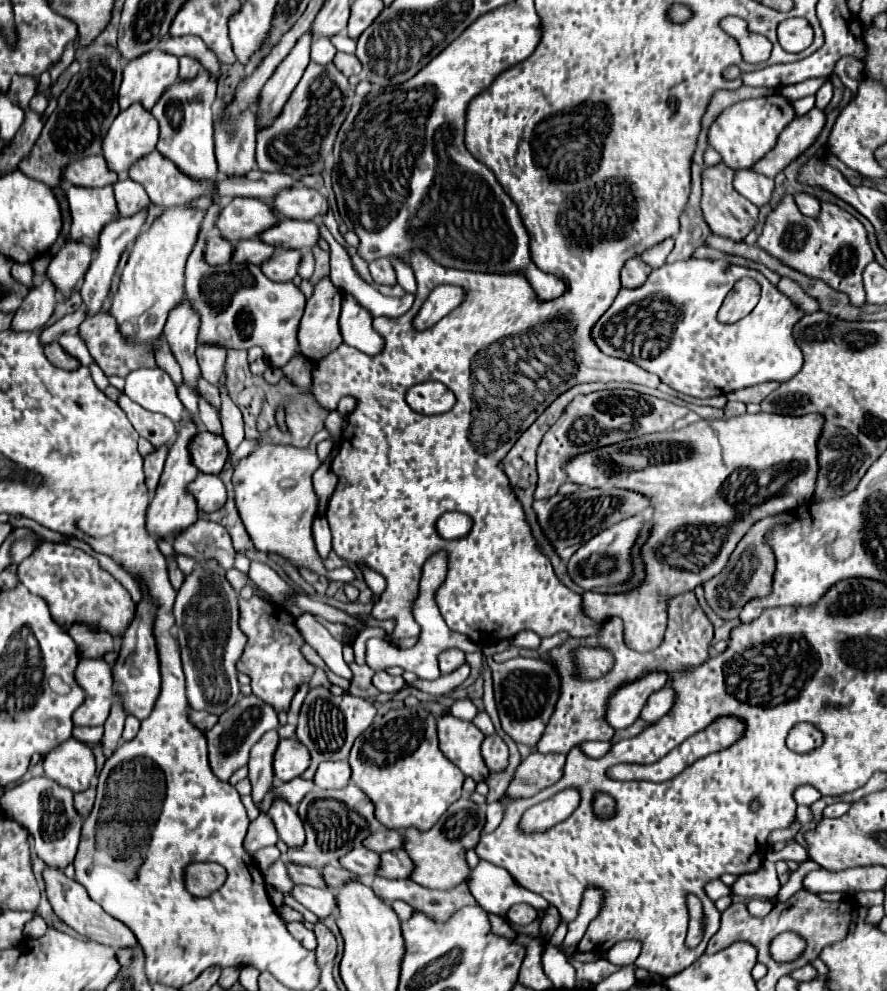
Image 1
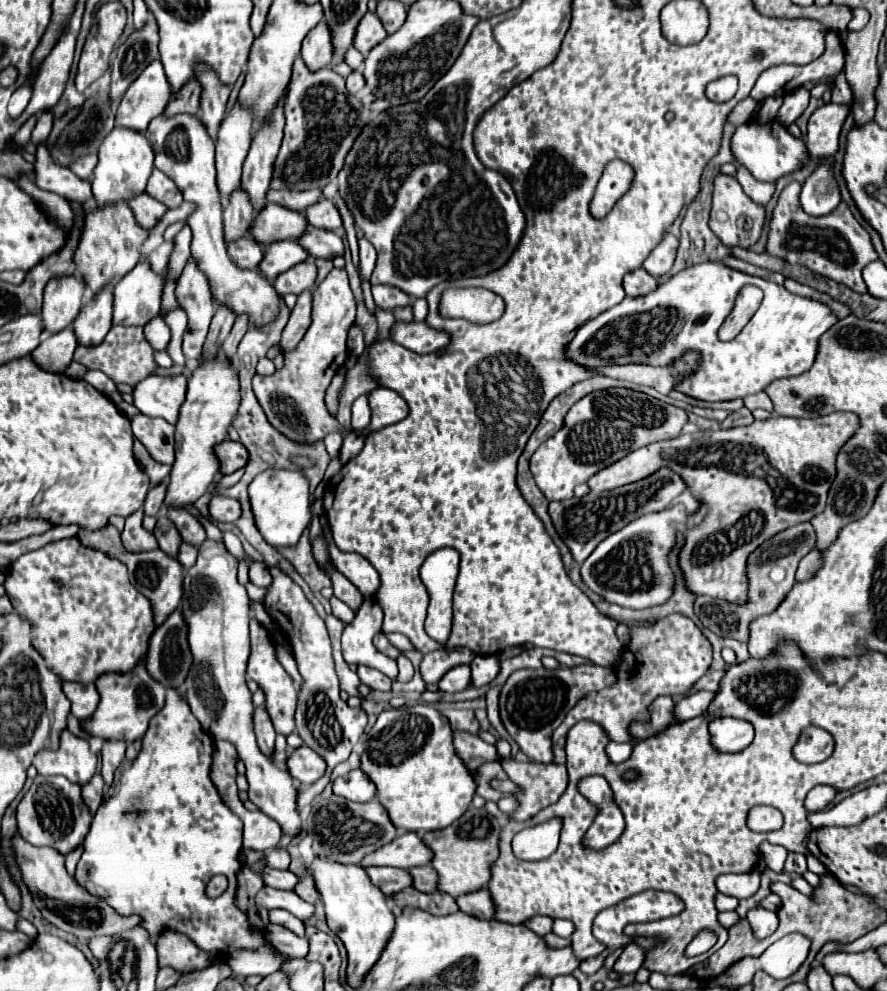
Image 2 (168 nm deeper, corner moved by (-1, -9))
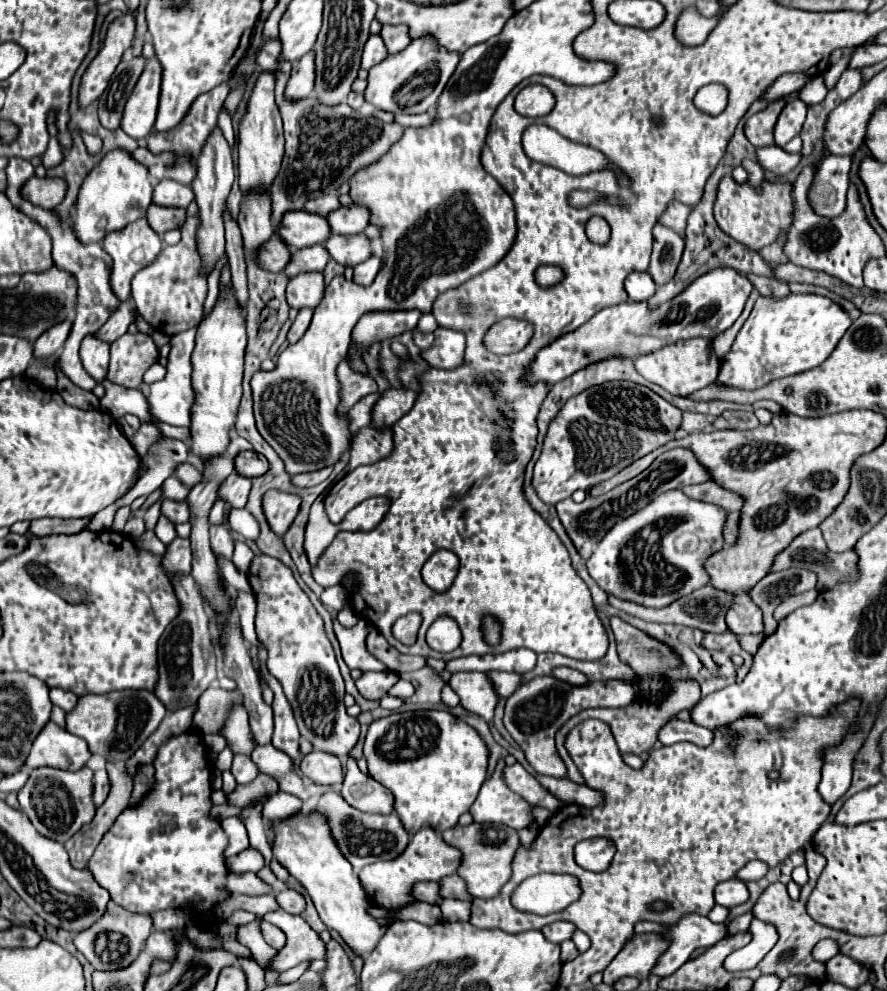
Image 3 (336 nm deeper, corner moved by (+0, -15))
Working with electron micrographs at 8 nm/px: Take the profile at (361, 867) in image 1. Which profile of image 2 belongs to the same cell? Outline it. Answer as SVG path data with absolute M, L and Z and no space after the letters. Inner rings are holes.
M366 868L374 886L378 886L386 896L398 894L404 888L412 886L412 876L408 870L400 868Z

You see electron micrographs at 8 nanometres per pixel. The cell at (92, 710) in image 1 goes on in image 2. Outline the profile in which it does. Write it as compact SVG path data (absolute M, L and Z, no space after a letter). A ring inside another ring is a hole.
M64 682L62 692L70 700L70 704L72 704L70 712L78 720L88 718L88 714L92 714L92 710L96 710L96 702L100 702L100 696L96 694L94 684L88 686L88 684L80 684L80 682Z

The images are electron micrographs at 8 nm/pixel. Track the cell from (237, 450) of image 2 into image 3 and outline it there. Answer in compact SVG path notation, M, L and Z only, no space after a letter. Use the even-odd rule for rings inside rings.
M245 450L235 456L235 472L245 478L261 476L263 472L267 472L267 468L269 468L269 464L267 464L265 456L261 456L253 450Z

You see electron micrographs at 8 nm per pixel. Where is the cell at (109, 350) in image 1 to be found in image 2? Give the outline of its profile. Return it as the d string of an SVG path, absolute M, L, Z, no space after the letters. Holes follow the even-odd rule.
M112 326L106 340L100 346L94 346L92 350L86 350L84 346L78 346L74 352L74 360L88 366L90 370L100 370L104 372L110 380L124 382L130 386L136 386L140 380L144 380L146 376L152 374L152 370L156 368L154 362L154 350L148 344L148 340L144 338L144 332L140 326Z

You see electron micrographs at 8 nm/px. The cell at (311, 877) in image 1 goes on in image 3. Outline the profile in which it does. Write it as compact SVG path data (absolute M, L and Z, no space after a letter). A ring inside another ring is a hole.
M243 872L243 874L229 874L227 876L227 890L231 894L247 894L247 896L261 896L273 892L273 888L263 882L255 872Z

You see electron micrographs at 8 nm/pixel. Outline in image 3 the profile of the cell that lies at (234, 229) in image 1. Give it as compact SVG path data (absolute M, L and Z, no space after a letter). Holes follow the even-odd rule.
M305 210L287 212L279 224L279 238L291 248L305 248L323 244L329 236L329 224L323 216Z

